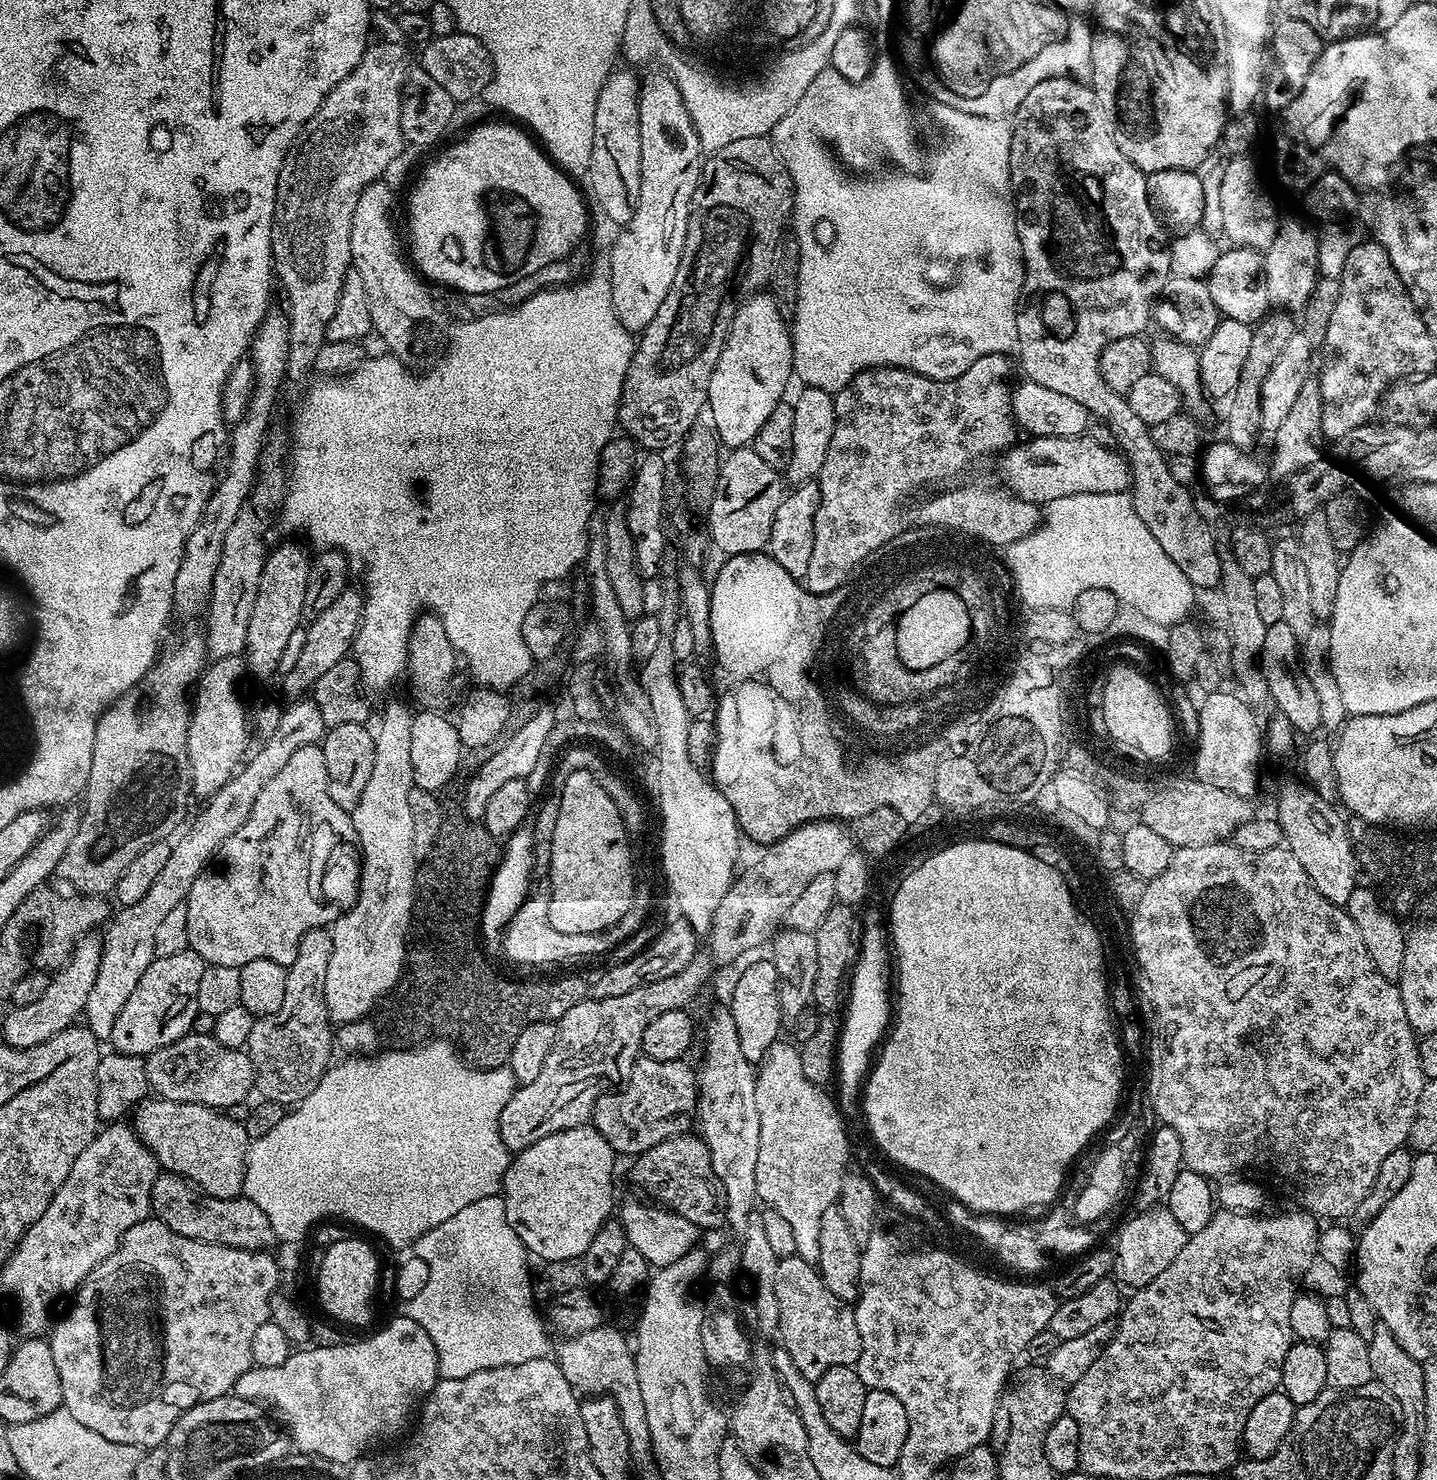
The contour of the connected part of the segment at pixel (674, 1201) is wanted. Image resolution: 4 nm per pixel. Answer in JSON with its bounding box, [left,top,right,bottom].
[632,1134,727,1230]

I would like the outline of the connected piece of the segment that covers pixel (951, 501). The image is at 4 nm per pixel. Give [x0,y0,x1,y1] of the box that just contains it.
[802,354,1042,594]

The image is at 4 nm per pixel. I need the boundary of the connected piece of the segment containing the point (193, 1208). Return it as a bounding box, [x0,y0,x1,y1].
[151,1171,277,1252]

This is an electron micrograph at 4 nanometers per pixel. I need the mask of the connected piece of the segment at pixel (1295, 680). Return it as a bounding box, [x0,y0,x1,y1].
[1260,620,1320,733]

